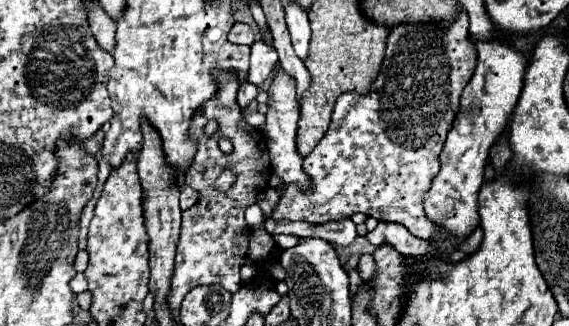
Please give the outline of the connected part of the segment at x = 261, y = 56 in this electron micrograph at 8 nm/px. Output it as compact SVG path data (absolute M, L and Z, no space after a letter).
M262 40L254 42L252 44L252 56L250 56L250 74L248 74L248 82L258 86L258 96L256 96L256 102L264 104L268 100L268 94L264 90L264 78L270 76L270 72L274 70L278 62L278 54L272 46L264 44Z

